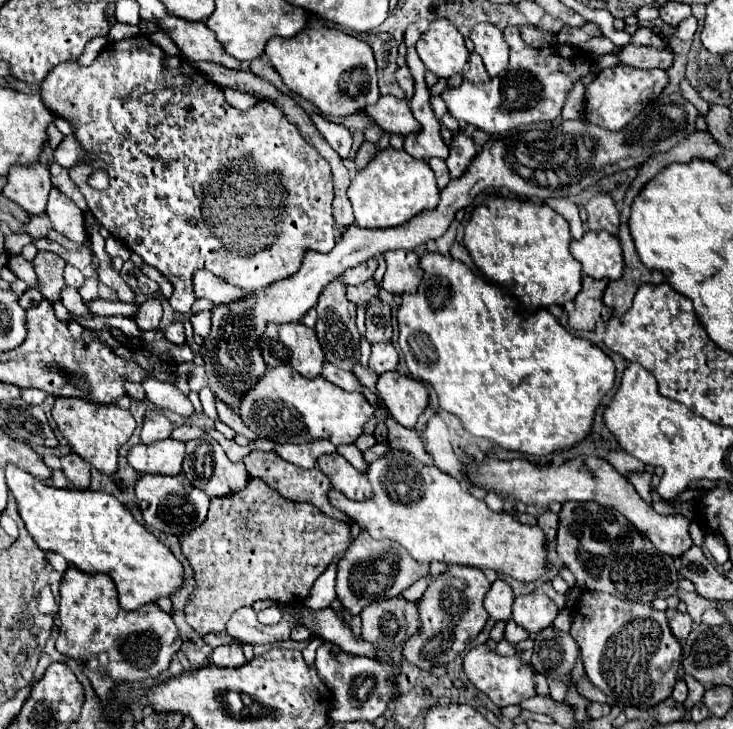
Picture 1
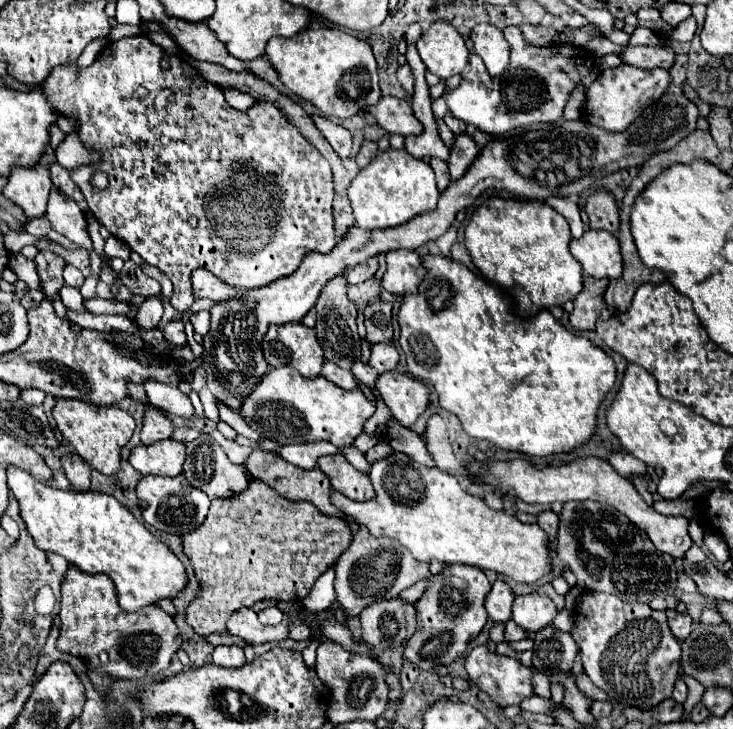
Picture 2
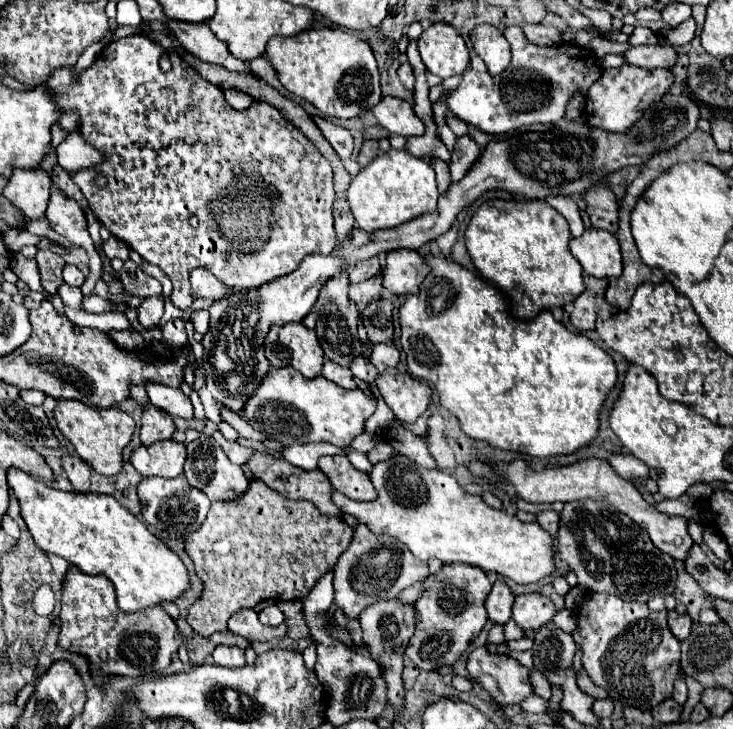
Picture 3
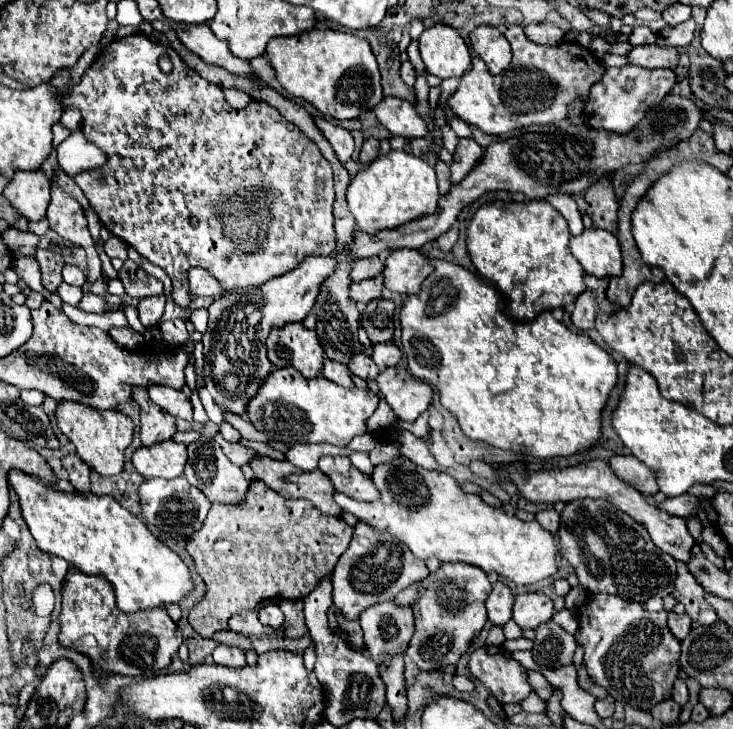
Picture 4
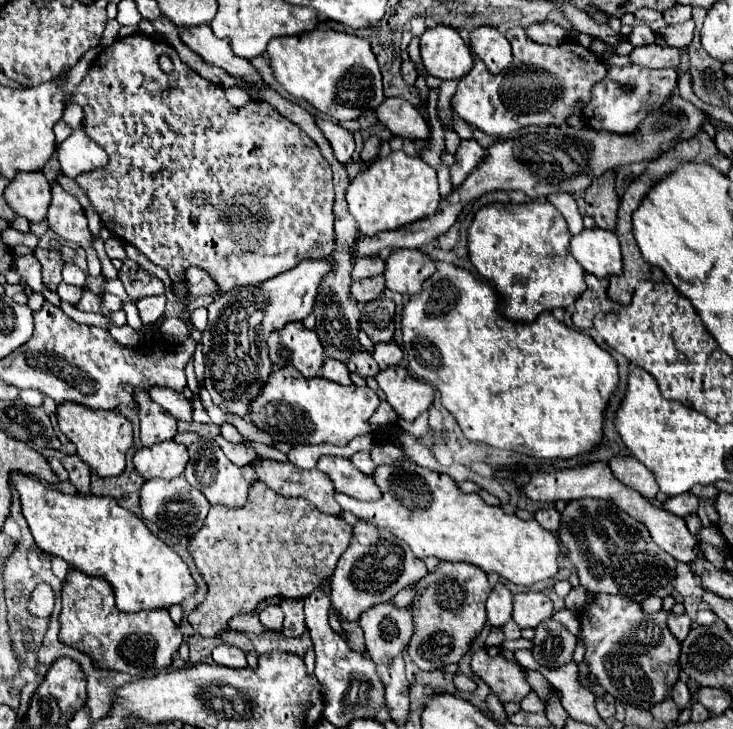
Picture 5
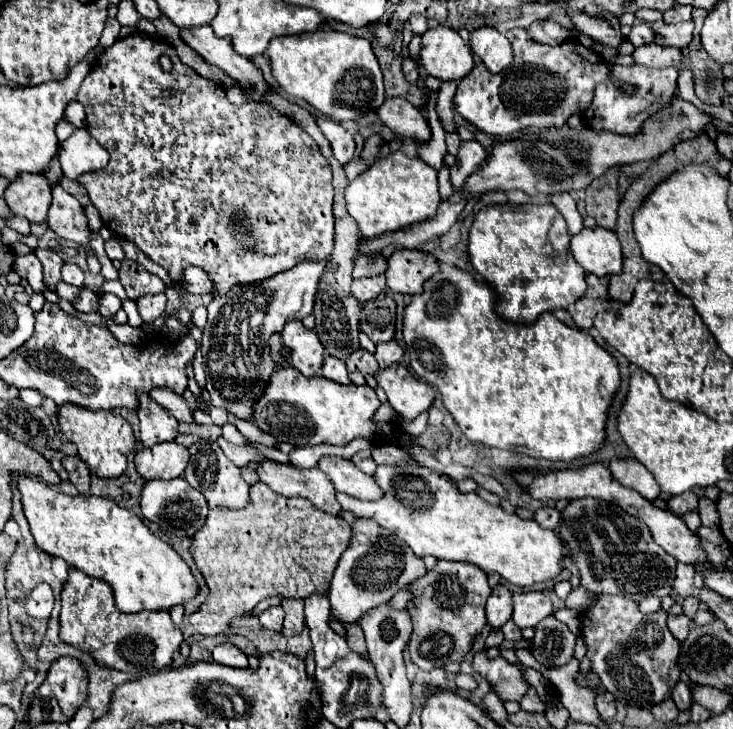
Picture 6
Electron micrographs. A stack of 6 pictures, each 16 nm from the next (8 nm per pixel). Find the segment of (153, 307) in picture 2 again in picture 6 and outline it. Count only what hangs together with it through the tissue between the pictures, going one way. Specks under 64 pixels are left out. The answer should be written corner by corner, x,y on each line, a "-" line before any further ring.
160,292
160,294
146,294
140,300
136,300
136,306
138,306
138,312
140,312
142,320
144,322
152,322
166,308
166,294
164,292

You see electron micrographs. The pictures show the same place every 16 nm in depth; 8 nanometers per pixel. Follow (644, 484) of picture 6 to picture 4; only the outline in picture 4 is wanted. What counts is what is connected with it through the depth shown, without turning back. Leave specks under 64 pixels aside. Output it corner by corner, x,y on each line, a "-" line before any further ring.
612,456
608,464
620,480
630,484
644,496
654,496
658,492
658,484
652,472
634,456

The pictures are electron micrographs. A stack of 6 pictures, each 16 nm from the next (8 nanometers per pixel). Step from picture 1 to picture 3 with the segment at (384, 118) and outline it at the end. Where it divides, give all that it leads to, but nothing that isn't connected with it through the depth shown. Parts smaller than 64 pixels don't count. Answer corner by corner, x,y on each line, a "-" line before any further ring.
386,96
378,106
372,108
378,124
384,126
390,134
398,134
404,138
422,136
426,132
424,122
416,116
410,102

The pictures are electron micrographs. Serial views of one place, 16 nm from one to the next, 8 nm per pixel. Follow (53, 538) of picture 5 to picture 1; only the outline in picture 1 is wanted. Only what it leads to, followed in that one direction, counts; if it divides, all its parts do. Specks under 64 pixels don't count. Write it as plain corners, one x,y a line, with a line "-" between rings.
14,464
6,466
6,480
38,548
64,556
86,574
108,574
116,584
118,602
124,610
132,612
162,596
170,598
182,588
184,568
180,560
112,494
50,488

